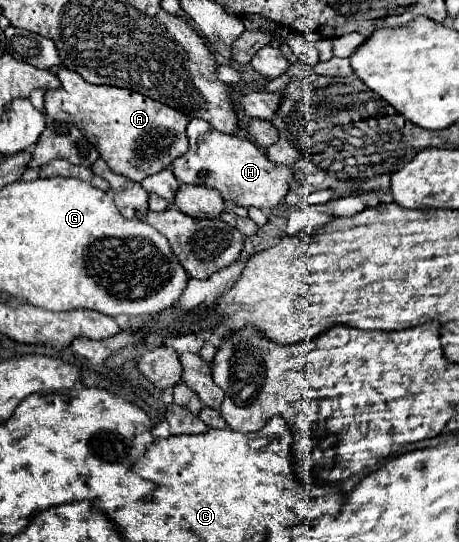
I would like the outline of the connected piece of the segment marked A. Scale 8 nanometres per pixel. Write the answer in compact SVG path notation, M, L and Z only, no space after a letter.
M59 69L57 77L61 87L45 93L45 113L57 121L73 123L83 129L83 135L95 145L111 171L133 181L143 181L187 151L189 143L185 129L189 119L181 111L129 89L91 85L69 69Z

